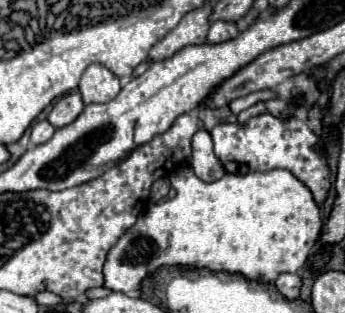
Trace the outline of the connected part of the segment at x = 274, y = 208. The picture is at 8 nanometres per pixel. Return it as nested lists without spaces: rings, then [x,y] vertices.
[[[190,165],[178,167],[170,175],[172,187],[176,187],[176,197],[162,203],[150,203],[136,219],[136,223],[116,241],[108,251],[104,263],[104,287],[118,293],[132,293],[142,289],[142,281],[154,275],[162,265],[210,269],[240,273],[248,279],[272,283],[280,273],[296,273],[308,261],[308,253],[316,243],[322,217],[310,189],[300,183],[290,171],[274,169],[266,173],[246,173],[232,175],[226,173],[222,179],[206,183],[192,173]]]

